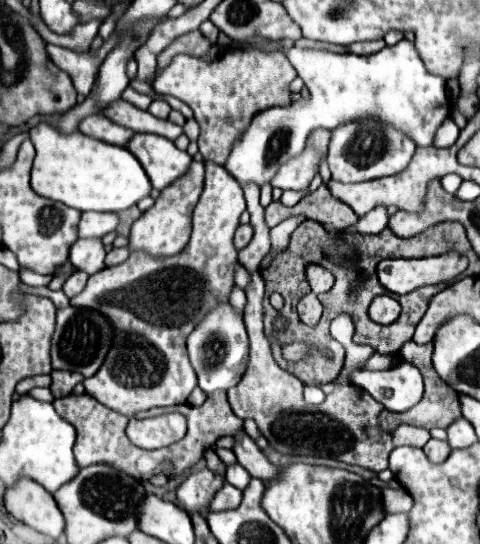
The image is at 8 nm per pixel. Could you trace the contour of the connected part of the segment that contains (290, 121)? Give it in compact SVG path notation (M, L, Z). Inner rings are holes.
M400 40L396 46L386 46L380 52L374 52L370 56L356 56L356 54L334 54L326 50L308 50L308 48L290 48L282 50L292 66L296 68L298 76L304 80L310 96L300 98L294 104L286 108L268 108L252 118L252 124L242 134L242 138L234 144L232 154L228 156L228 162L224 168L240 182L256 182L258 186L270 182L270 178L276 174L276 170L290 158L298 156L304 148L306 136L316 128L328 128L334 130L340 124L350 124L352 120L378 120L382 124L388 124L390 128L396 128L398 132L404 132L410 136L416 146L432 146L436 130L444 124L444 120L450 116L450 98L446 94L446 80L442 76L430 74L424 68L424 62L420 60L414 42Z

